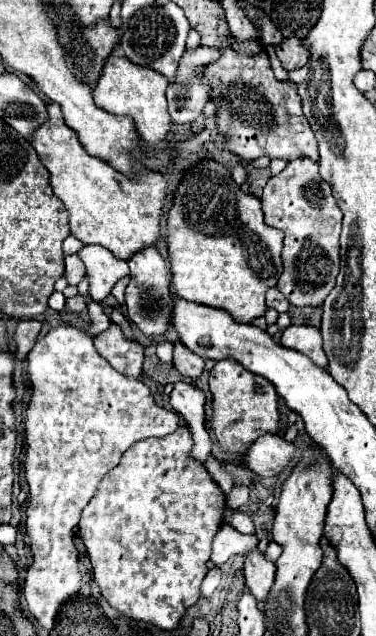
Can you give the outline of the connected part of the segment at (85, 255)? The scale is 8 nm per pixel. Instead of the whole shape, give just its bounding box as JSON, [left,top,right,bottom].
[77,245,129,303]

